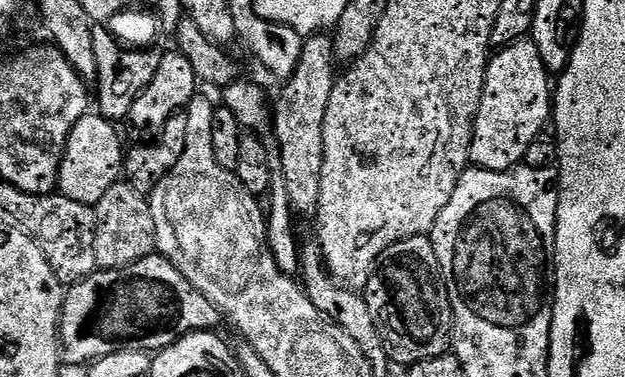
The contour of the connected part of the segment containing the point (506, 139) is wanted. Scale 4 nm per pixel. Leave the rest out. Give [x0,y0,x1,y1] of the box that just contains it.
[469,37,551,171]

